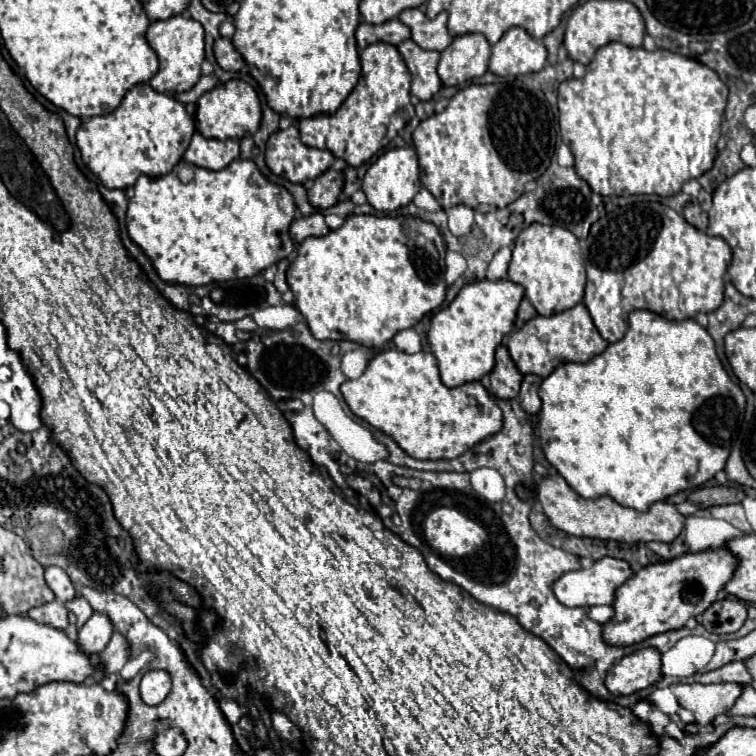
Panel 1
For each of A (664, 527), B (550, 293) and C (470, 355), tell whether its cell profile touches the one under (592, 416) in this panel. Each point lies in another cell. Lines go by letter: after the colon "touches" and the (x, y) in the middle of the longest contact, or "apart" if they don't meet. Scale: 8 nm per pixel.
A: touches (605, 495)
B: apart
C: apart

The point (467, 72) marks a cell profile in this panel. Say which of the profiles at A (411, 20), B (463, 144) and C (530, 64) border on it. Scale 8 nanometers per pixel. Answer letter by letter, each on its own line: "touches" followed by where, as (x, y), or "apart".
A: touches (447, 45)
B: touches (465, 85)
C: touches (489, 57)

